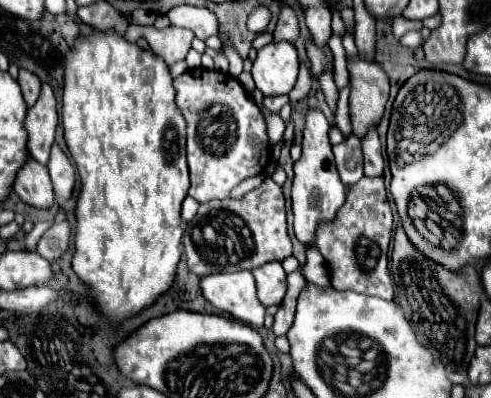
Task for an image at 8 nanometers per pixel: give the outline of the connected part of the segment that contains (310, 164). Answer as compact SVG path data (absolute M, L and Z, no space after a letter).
M309 108L305 114L305 130L303 130L303 152L301 158L293 164L295 178L291 186L291 208L293 208L293 230L295 236L303 244L311 244L315 238L315 226L321 220L331 220L335 218L335 210L343 204L345 198L345 184L339 178L335 158L331 152L331 142L329 142L329 122L325 114L319 108Z

